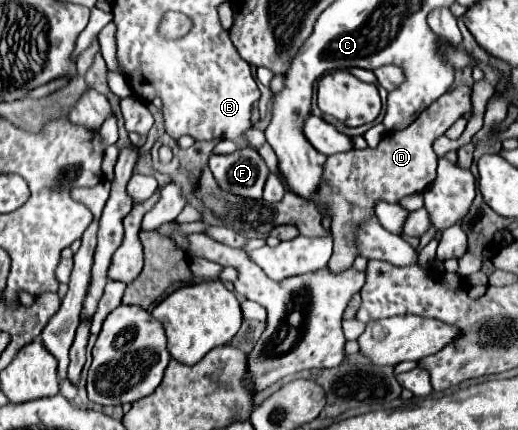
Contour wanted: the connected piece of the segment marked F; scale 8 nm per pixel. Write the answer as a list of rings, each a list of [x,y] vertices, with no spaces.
[[[254,149],[212,155],[208,167],[220,189],[244,199],[260,199],[262,185],[270,173],[264,159]]]

